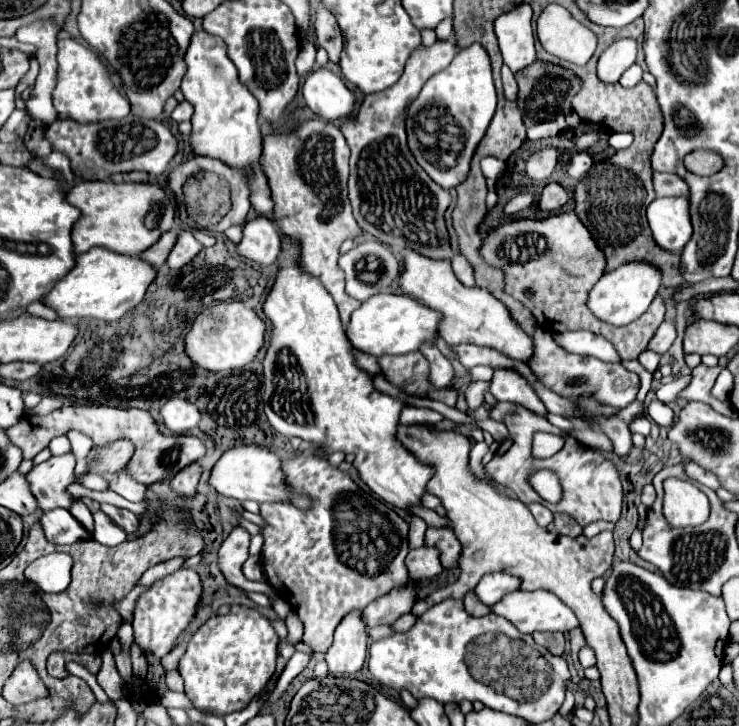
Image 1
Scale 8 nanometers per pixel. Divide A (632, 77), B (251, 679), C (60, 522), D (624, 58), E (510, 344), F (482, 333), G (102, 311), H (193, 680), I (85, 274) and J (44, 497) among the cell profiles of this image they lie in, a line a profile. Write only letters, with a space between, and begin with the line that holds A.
A
B H
C
D
E F
G I
J

